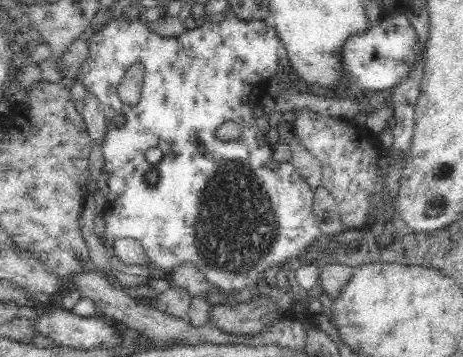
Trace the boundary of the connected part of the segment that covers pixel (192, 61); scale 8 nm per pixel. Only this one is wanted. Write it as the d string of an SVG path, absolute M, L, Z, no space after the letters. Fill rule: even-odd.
M121 17L116 20L111 20L104 27L98 29L95 33L87 36L88 55L86 61L77 73L77 81L84 84L85 89L94 94L100 102L102 111L108 121L114 118L119 119L119 115L124 115L126 123L124 127L120 127L118 131L107 131L106 137L101 143L101 151L106 160L105 178L103 186L107 197L106 213L103 219L106 222L106 232L102 238L107 253L111 257L110 269L127 273L128 275L142 275L147 279L152 279L154 270L162 270L165 273L173 273L174 270L182 264L191 264L196 270L202 272L203 279L206 285L214 285L218 290L222 290L224 295L231 296L242 290L251 289L258 284L263 273L274 266L284 266L290 263L293 259L298 259L302 255L307 254L314 243L320 239L321 232L317 228L315 215L313 212L314 192L311 188L299 177L296 169L291 165L290 161L285 164L278 164L272 161L274 151L272 145L266 141L265 132L258 127L256 118L252 116L254 107L259 105L263 99L267 88L267 82L276 74L278 67L278 47L280 40L277 36L274 24L263 20L240 20L236 17L222 17L215 19L204 19L200 24L191 30L186 30L178 36L168 37L159 36L150 31L146 45L142 45L140 55L138 55L138 24L140 21L137 18ZM134 63L142 63L144 65L144 76L140 99L136 106L130 106L122 102L118 96L118 86L124 77L124 74ZM226 121L235 121L241 129L241 134L238 139L232 141L220 141L214 137L214 129ZM151 147L160 147L164 157L157 165L148 163L146 152ZM148 171L158 171L160 174L160 183L156 187L151 187L147 183L145 174ZM122 238L134 239L140 241L142 249L147 257L146 265L132 264L126 265L118 256L114 254L114 242Z

